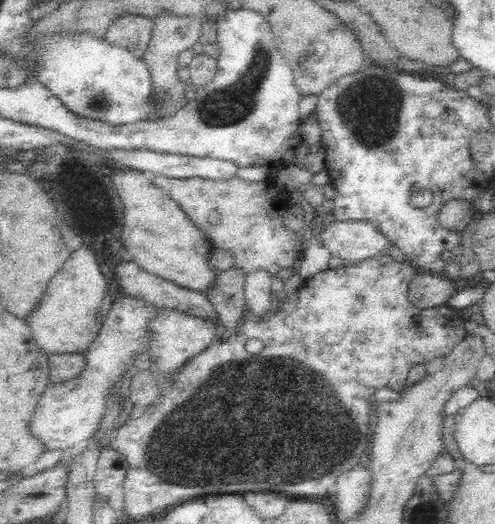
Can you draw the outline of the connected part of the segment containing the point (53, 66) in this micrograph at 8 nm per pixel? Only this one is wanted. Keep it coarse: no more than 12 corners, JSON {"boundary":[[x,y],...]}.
{"boundary":[[89,35],[49,41],[39,79],[75,113],[155,119],[147,65]]}

